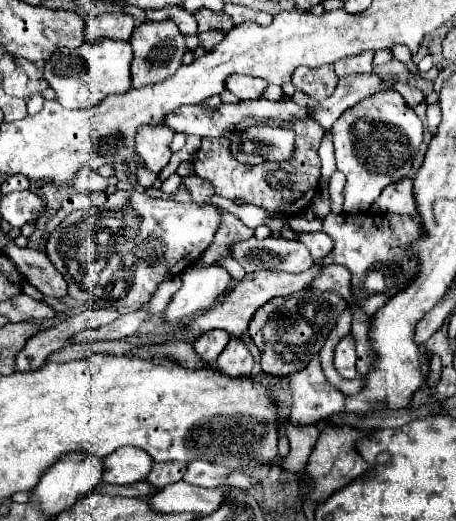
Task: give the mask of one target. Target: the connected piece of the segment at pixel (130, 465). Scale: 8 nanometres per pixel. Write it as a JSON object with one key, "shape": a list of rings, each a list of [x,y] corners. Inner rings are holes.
{"shape":[[[119,447],[119,451],[113,451],[103,459],[103,481],[119,485],[145,481],[151,469],[149,465],[153,465],[153,459],[147,451],[139,447]]]}

